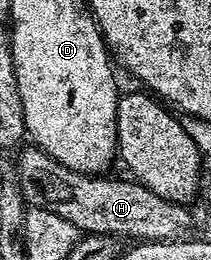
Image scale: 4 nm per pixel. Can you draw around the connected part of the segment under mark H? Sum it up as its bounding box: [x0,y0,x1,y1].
[17,145,195,243]

